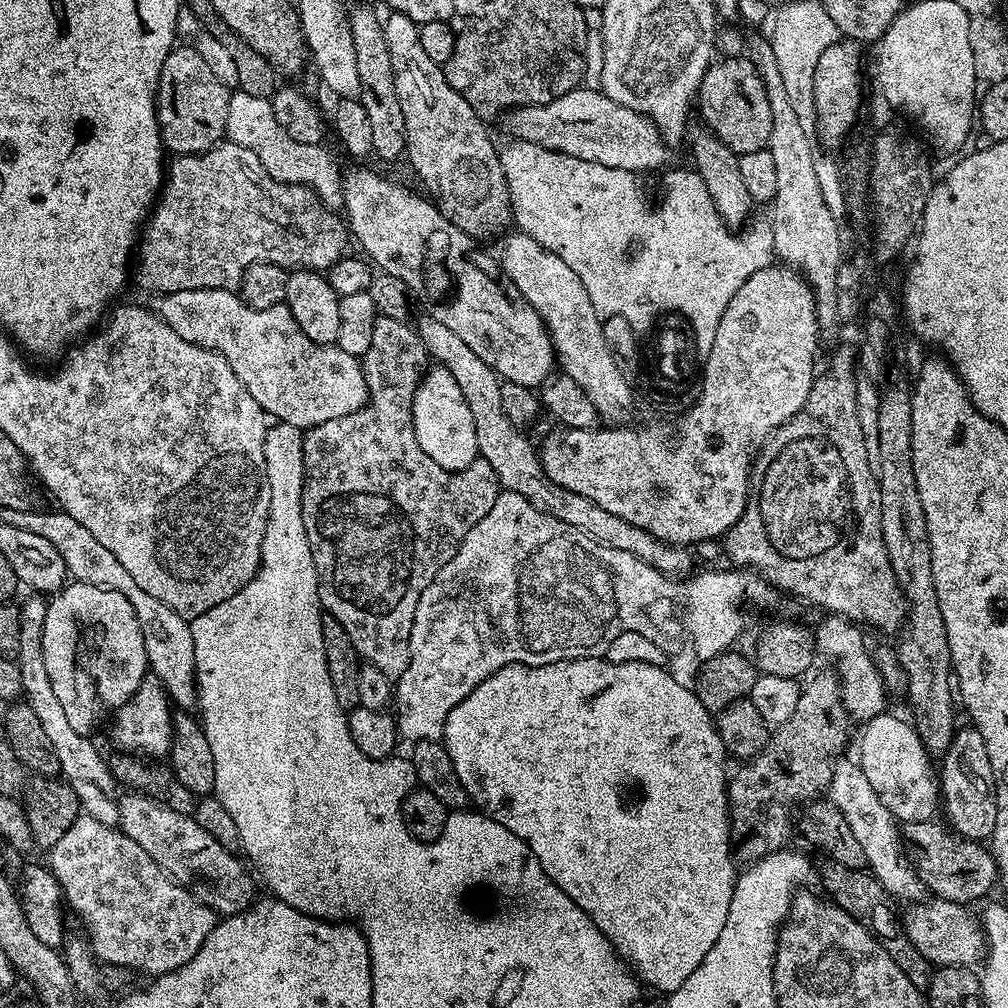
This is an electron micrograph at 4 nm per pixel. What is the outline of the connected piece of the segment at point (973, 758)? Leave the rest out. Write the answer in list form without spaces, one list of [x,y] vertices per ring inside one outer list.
[[[975,726],[967,727],[957,727],[947,752],[943,753],[944,770],[939,771],[938,787],[951,831],[966,840],[984,842],[991,837],[998,818],[996,783],[990,770],[990,754],[986,754],[986,738]]]

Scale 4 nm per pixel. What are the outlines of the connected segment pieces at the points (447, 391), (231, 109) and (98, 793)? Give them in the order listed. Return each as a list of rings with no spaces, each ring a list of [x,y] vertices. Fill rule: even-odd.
[[[432,366],[425,371],[424,379],[420,381],[412,394],[412,425],[418,438],[418,446],[442,466],[442,470],[461,472],[470,467],[478,458],[478,438],[474,434],[474,414],[470,414],[470,406],[466,406],[466,398],[462,398],[462,389],[454,382],[454,374],[443,366]]]
[[[233,91],[228,97],[224,130],[231,143],[246,146],[246,150],[254,150],[254,154],[258,154],[258,162],[266,166],[266,174],[270,174],[270,178],[283,184],[302,184],[316,193],[321,204],[333,210],[341,207],[342,171],[335,158],[320,144],[294,142],[294,138],[282,130],[278,118],[274,118],[271,99],[254,98],[254,94]]]
[[[32,594],[25,604],[19,605],[20,625],[20,650],[15,653],[14,659],[20,665],[22,674],[23,699],[34,710],[34,715],[42,722],[42,730],[46,730],[50,738],[50,746],[54,746],[54,754],[58,754],[60,763],[60,776],[68,784],[78,798],[83,815],[94,818],[103,824],[113,826],[120,822],[120,796],[118,785],[112,772],[108,769],[105,753],[100,753],[88,736],[78,734],[74,726],[66,719],[58,697],[54,695],[54,686],[50,686],[50,674],[46,674],[46,660],[42,658],[42,630],[46,622],[48,600],[43,595]]]

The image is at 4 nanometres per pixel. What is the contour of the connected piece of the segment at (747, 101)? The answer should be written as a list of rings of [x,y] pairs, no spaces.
[[[744,54],[717,59],[709,64],[702,82],[710,84],[700,84],[698,98],[716,100],[712,102],[712,112],[706,114],[706,118],[710,118],[706,126],[714,126],[713,134],[724,134],[720,140],[737,154],[750,154],[750,150],[767,148],[774,117],[770,115],[768,87],[762,82],[754,62]]]

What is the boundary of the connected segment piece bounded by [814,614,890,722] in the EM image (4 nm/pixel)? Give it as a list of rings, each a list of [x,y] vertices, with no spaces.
[[[831,614],[823,617],[825,620],[821,622],[817,628],[814,628],[814,635],[816,638],[816,650],[821,657],[825,656],[828,660],[833,660],[834,671],[840,682],[840,701],[844,703],[844,709],[847,710],[849,717],[853,721],[867,722],[873,720],[876,716],[885,715],[886,709],[890,699],[890,693],[884,686],[884,680],[880,676],[879,670],[876,668],[875,659],[870,655],[870,648],[868,652],[868,644],[864,641],[864,636],[859,632],[859,627],[853,626],[849,621],[845,620],[843,616],[834,616]]]

